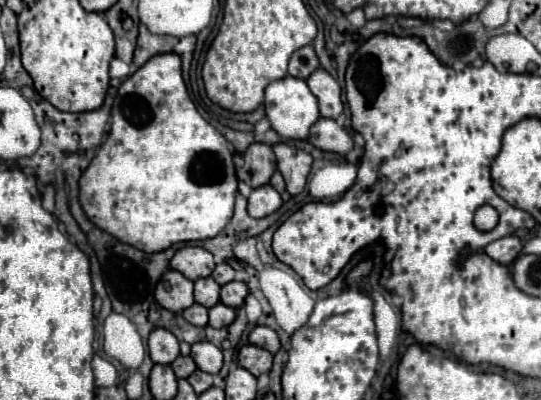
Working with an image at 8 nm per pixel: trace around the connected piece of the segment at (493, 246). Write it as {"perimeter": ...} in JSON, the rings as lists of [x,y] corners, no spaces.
{"perimeter":[[[508,235],[508,237],[502,237],[502,239],[496,239],[492,241],[490,245],[486,245],[484,249],[494,261],[498,263],[504,263],[504,265],[510,265],[522,251],[522,243],[516,235]]]}

